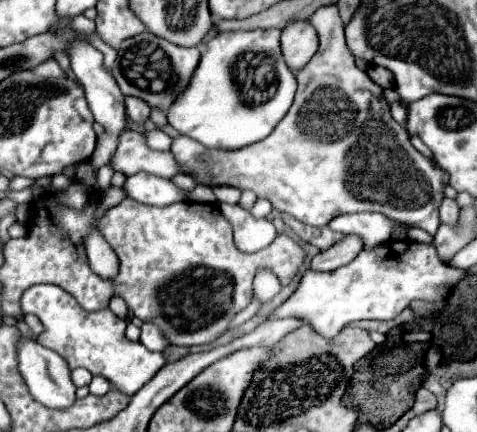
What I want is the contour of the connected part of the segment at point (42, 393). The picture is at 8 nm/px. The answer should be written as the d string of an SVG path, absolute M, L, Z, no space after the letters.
M22 339L20 349L18 349L18 367L20 367L22 377L26 379L26 385L32 393L32 397L36 401L40 401L42 405L46 405L50 409L66 409L68 405L72 405L76 401L76 395L74 395L76 385L70 379L70 367L58 353L42 347L40 343Z

